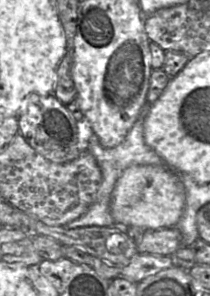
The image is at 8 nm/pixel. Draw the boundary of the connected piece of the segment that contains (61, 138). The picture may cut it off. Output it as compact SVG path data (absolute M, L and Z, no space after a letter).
M36 93L29 94L22 102L17 119L19 133L32 148L51 162L57 164L70 162L87 150L86 143L79 138L77 121L54 94L47 96L39 96Z

